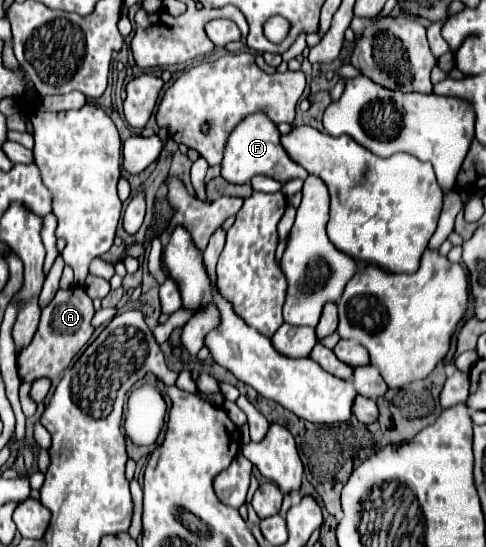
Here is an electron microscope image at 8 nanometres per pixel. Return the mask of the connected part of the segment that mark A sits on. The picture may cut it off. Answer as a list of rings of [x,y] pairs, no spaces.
[[[74,285],[70,289],[60,289],[54,297],[54,301],[42,309],[40,325],[36,331],[36,337],[18,353],[18,375],[20,381],[34,383],[42,377],[50,379],[52,383],[58,381],[60,373],[72,363],[72,359],[78,355],[78,351],[88,343],[88,339],[94,333],[92,317],[94,317],[94,305],[88,297],[86,289],[80,285]]]

